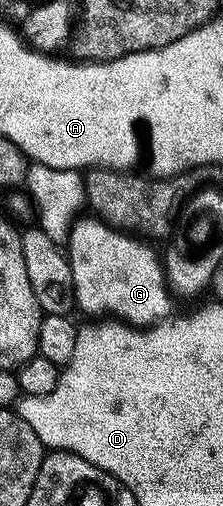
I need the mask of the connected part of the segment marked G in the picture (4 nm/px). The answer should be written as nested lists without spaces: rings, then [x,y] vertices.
[[[97,217],[91,219],[79,218],[71,226],[68,238],[68,258],[74,286],[72,295],[78,298],[78,307],[86,315],[91,315],[94,321],[104,317],[113,317],[115,320],[131,327],[139,329],[150,329],[159,321],[169,320],[175,314],[172,290],[167,282],[167,272],[164,266],[164,259],[161,254],[154,252],[146,243],[133,239],[125,230],[115,229]]]

